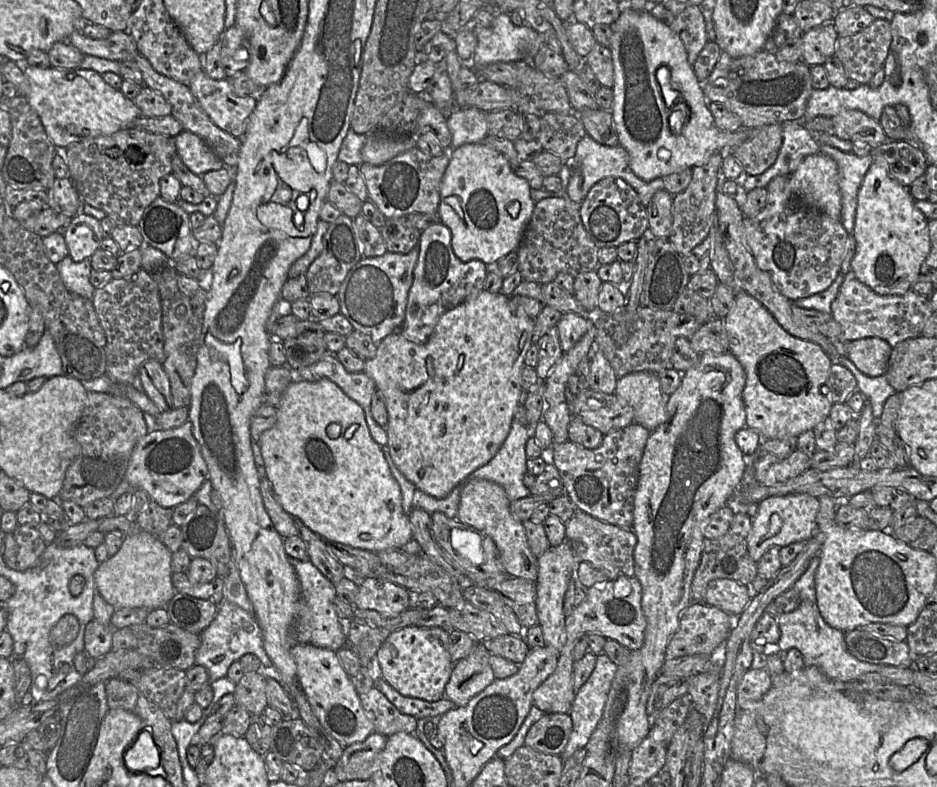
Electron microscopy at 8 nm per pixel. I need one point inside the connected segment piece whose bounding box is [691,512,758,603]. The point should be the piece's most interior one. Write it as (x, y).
(727, 557)

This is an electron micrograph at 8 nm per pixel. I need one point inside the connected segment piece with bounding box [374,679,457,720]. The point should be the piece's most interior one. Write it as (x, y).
(418, 708)

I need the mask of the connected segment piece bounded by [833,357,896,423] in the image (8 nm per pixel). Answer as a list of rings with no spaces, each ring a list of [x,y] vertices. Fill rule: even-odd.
[[[840,357],[833,363],[840,364],[850,370],[857,382],[857,391],[866,399],[873,411],[873,416],[879,423],[885,401],[893,395],[895,390],[888,383],[885,374],[879,377],[868,377],[862,374],[846,357]]]

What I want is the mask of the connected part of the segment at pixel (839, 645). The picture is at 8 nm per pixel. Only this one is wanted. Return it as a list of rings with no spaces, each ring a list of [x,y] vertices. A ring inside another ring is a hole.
[[[815,556],[807,570],[792,586],[799,592],[801,603],[796,610],[790,613],[782,613],[777,618],[780,639],[776,644],[776,651],[783,654],[791,648],[795,648],[802,653],[805,666],[816,666],[828,678],[840,682],[851,681],[864,673],[879,672],[882,665],[860,661],[851,655],[846,649],[845,632],[829,626],[822,618],[817,606],[815,589],[815,573],[819,564],[820,558]]]

